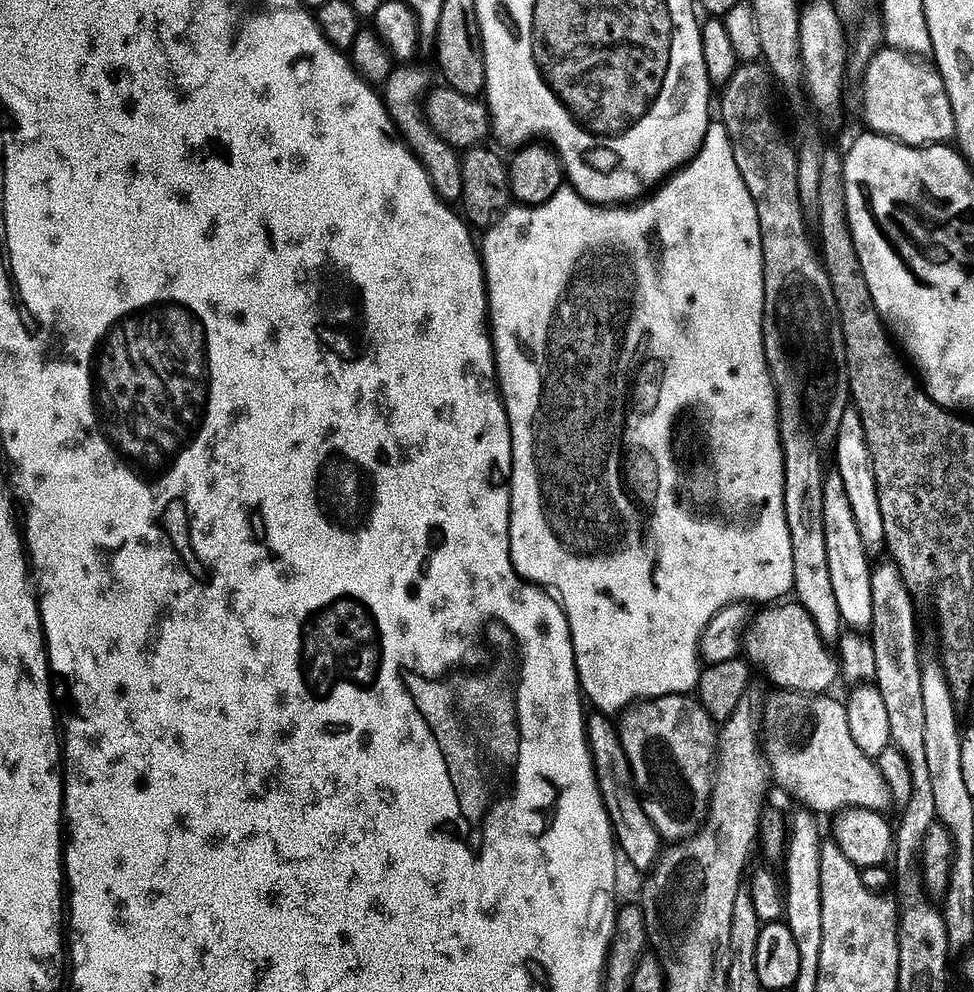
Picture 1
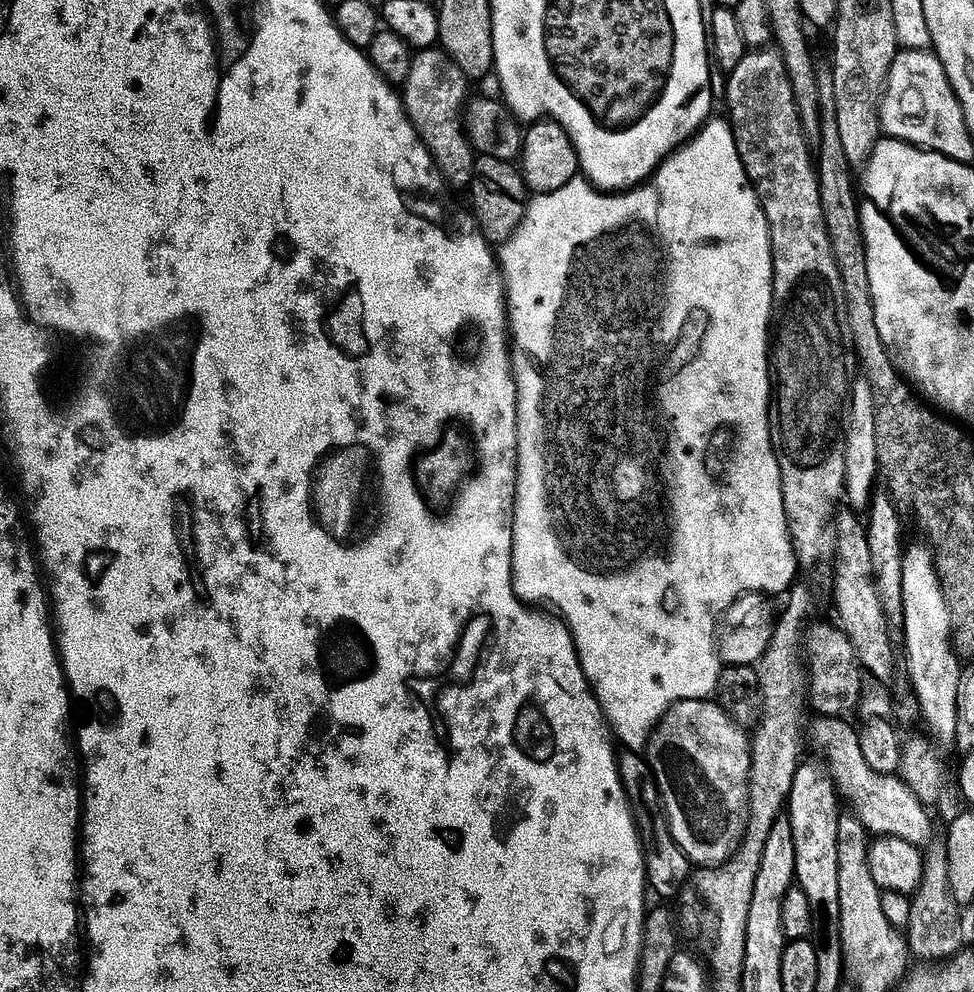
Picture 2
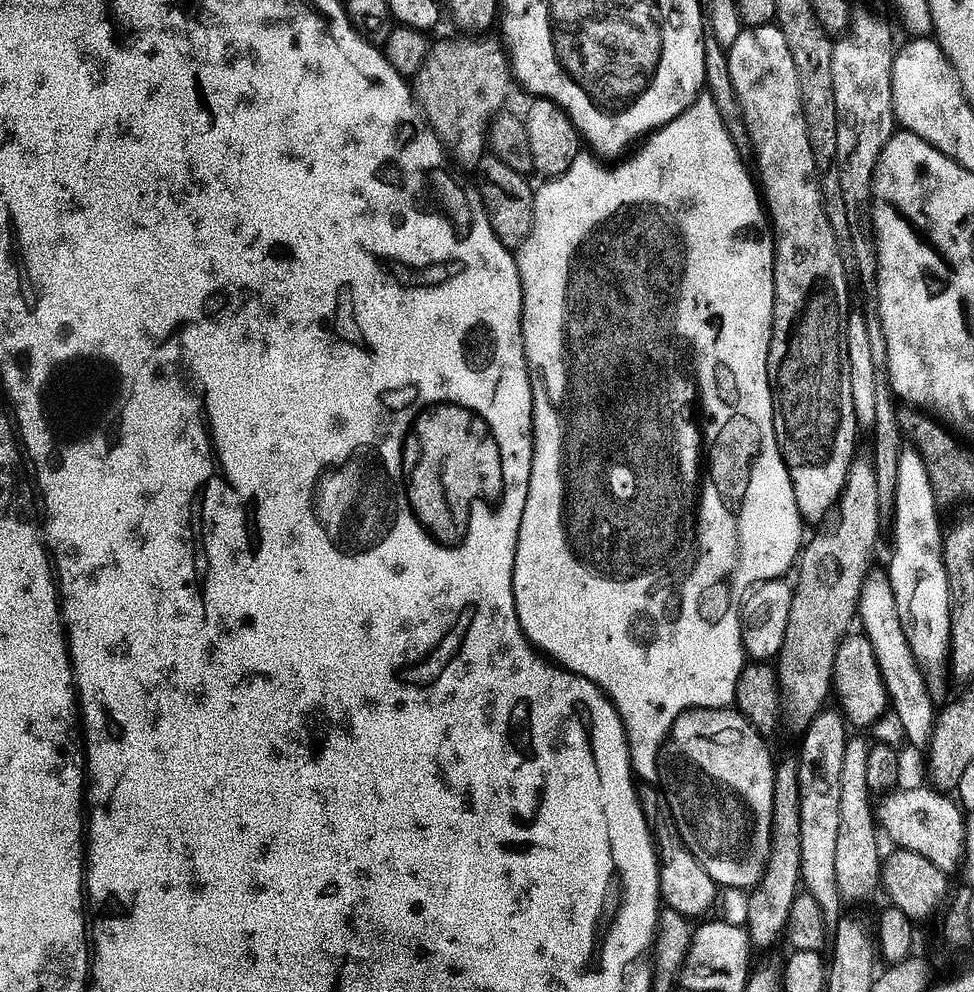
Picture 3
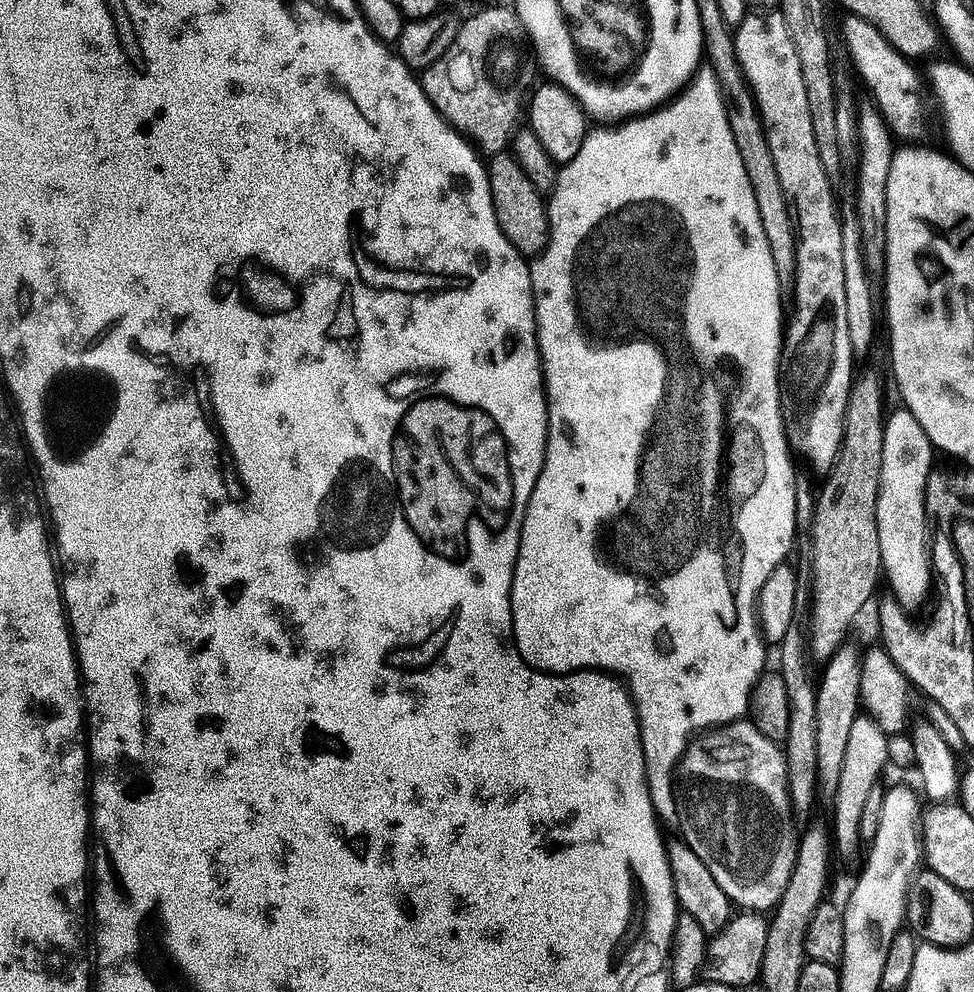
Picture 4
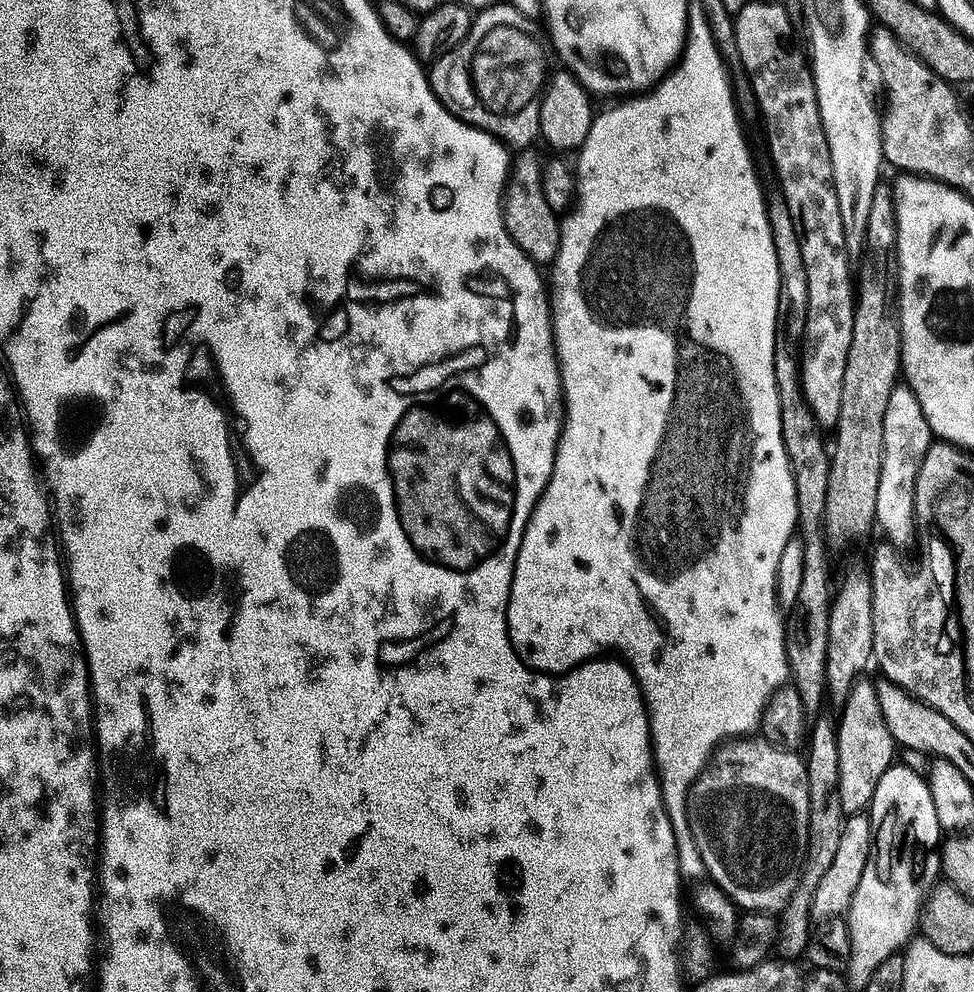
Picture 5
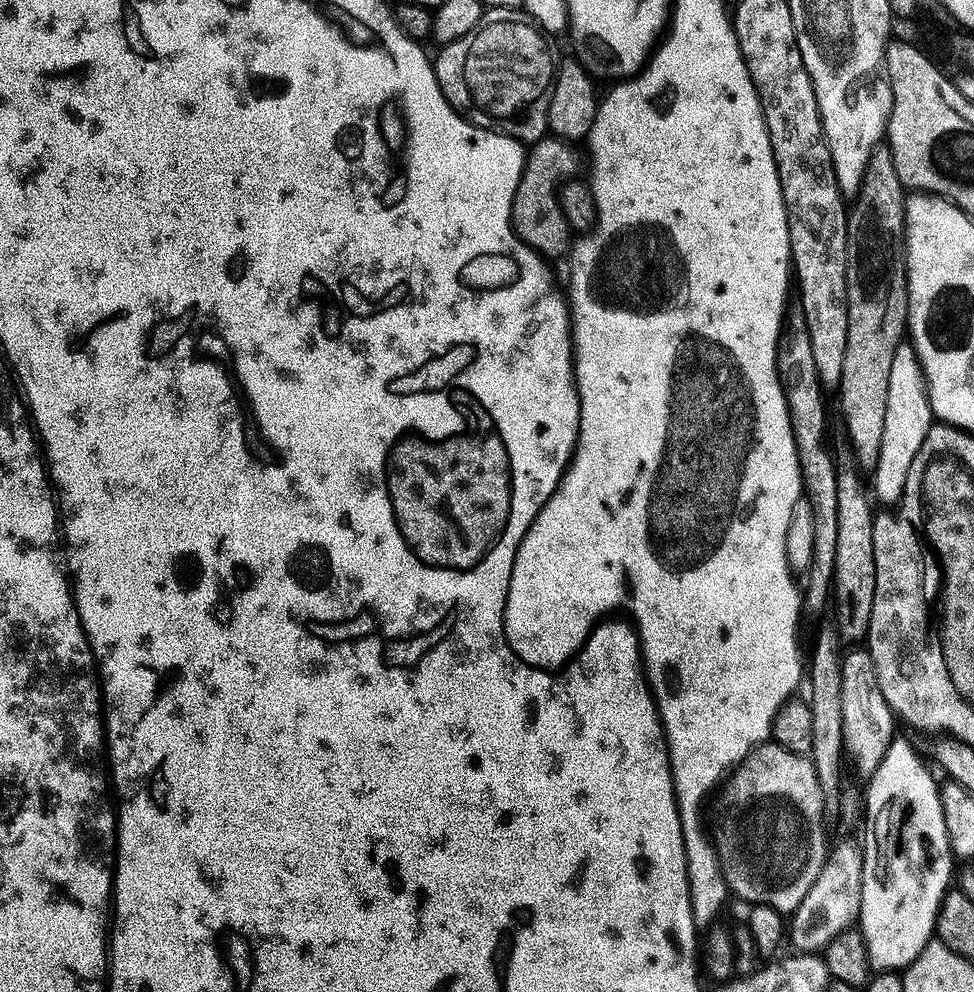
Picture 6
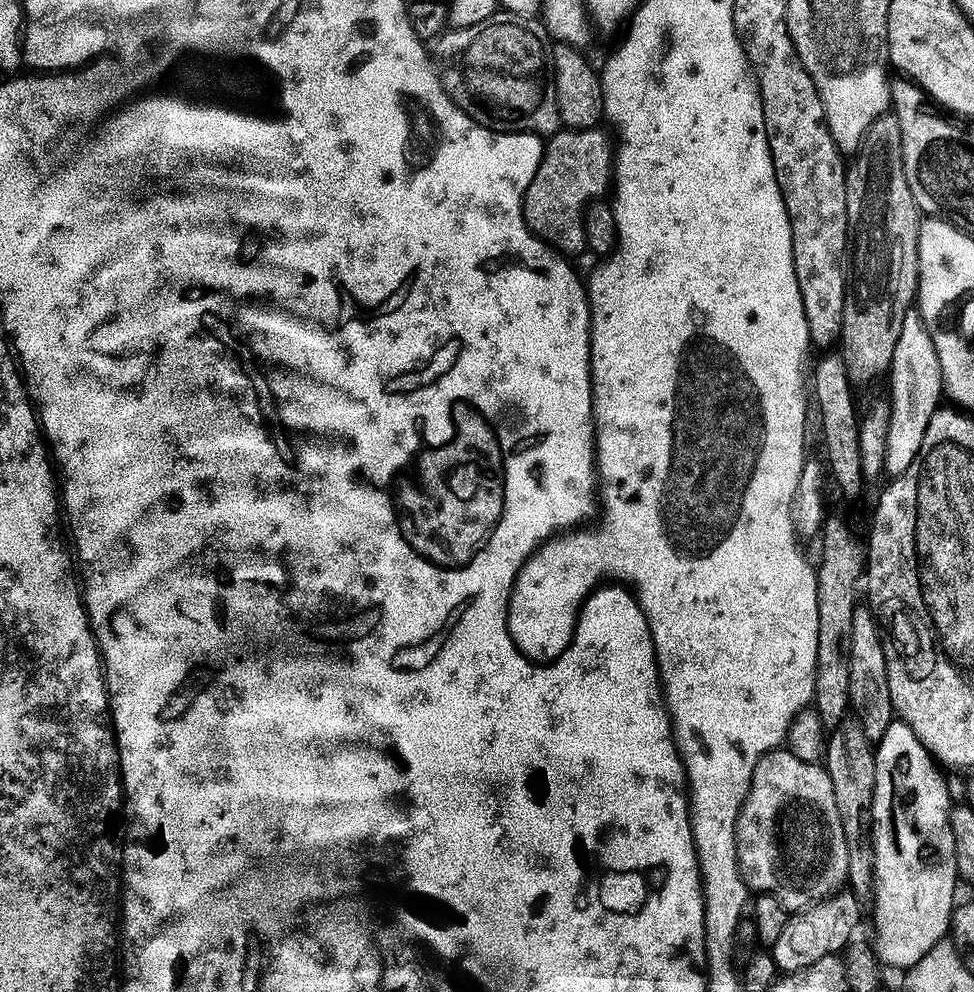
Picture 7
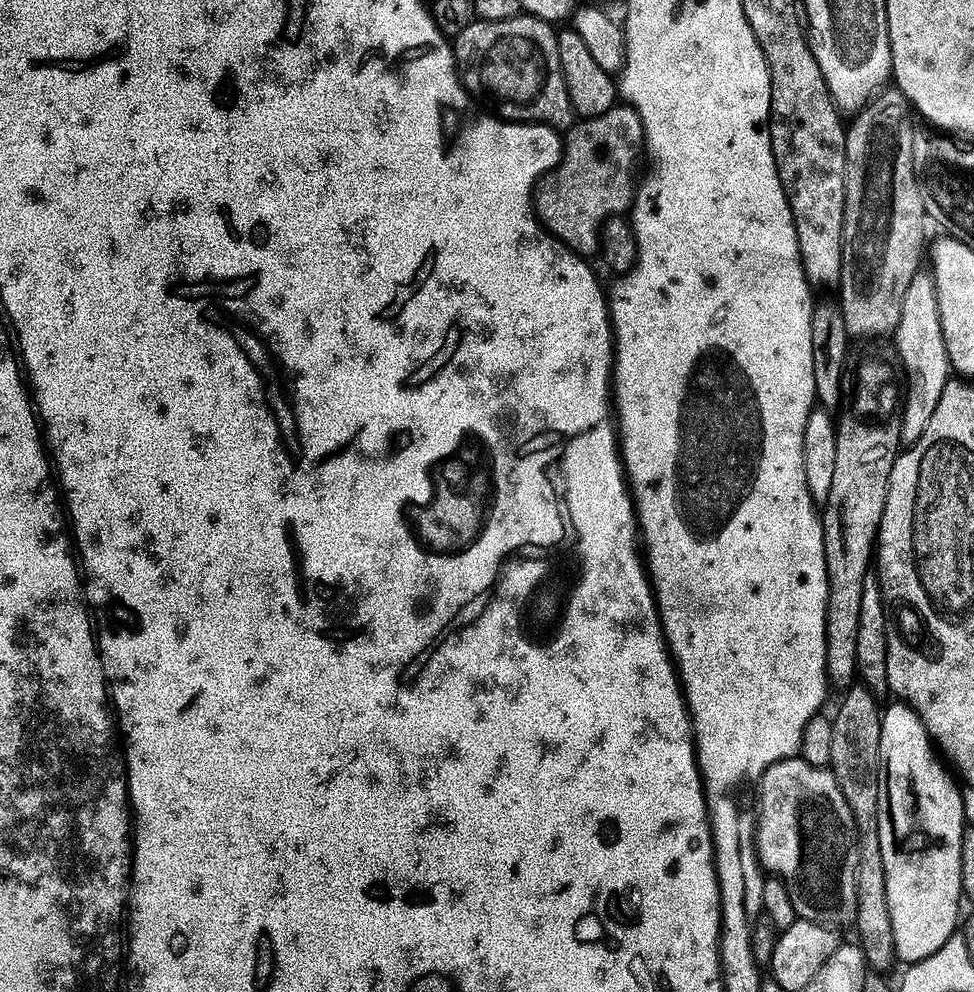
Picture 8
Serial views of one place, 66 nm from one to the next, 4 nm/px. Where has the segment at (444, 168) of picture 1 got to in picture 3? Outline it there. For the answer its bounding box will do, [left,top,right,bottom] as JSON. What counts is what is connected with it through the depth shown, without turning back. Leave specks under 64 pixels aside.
[414,38,514,170]

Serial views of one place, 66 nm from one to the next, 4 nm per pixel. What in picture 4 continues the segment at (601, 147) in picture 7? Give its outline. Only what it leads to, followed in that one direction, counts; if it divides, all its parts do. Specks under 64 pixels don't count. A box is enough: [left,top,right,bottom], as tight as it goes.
[488,154,548,258]

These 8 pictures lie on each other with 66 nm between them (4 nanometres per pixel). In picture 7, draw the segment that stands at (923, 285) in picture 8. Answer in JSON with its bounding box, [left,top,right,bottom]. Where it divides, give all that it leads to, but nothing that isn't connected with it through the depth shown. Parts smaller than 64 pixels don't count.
[884,314,945,478]

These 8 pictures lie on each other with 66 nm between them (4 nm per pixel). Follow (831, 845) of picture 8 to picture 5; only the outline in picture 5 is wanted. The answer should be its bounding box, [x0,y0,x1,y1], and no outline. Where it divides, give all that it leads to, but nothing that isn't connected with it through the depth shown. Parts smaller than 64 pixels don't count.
[688,738,810,914]

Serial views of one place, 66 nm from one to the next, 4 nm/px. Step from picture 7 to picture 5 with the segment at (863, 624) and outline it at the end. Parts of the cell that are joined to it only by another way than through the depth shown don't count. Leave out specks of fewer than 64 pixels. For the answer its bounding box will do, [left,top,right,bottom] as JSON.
[838,678,898,814]

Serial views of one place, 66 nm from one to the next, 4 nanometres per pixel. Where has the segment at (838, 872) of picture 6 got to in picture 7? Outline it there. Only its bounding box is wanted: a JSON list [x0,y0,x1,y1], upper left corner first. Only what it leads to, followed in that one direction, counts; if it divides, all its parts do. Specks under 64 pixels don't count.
[772,894,862,973]

